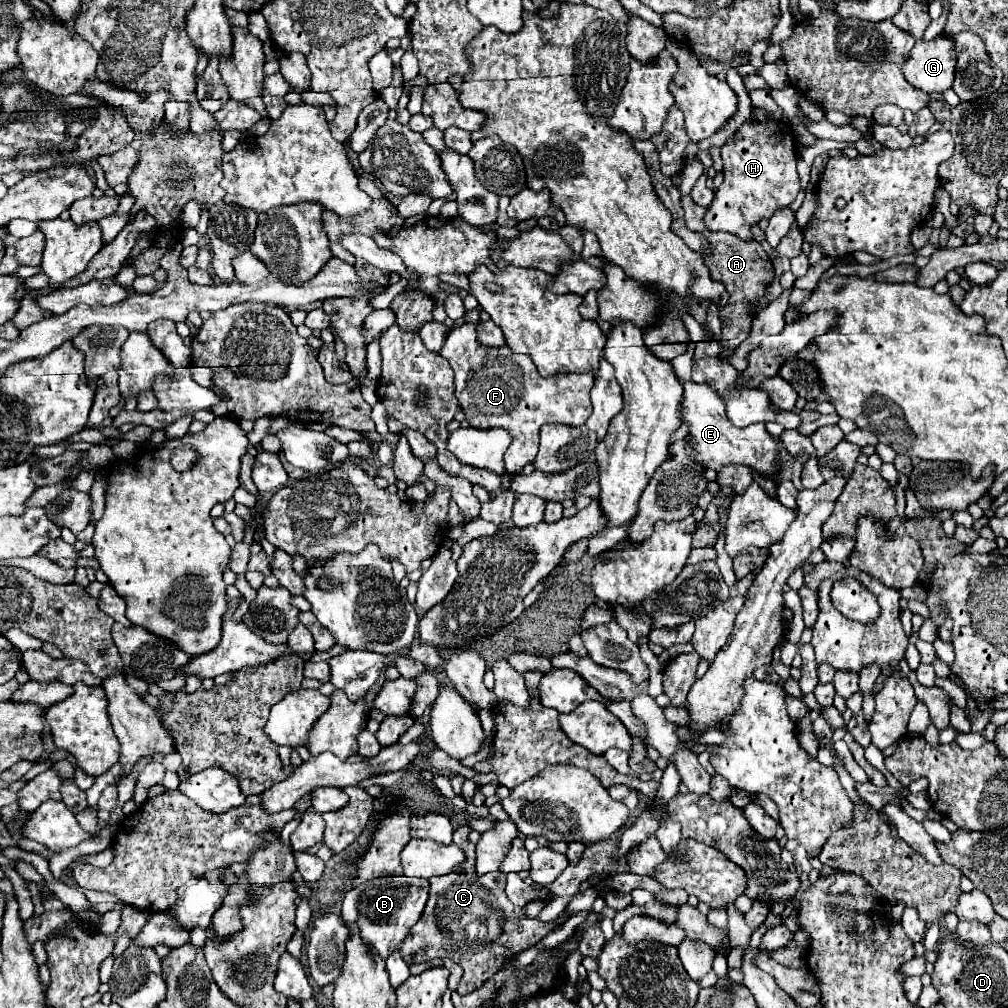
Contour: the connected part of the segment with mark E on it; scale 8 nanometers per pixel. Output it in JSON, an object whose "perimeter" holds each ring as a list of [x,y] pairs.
{"perimeter":[[[678,377],[678,381],[684,385],[684,397],[680,403],[680,413],[682,413],[682,423],[688,425],[688,441],[690,441],[690,449],[692,455],[698,463],[704,463],[706,467],[720,471],[720,467],[730,465],[730,463],[742,463],[750,469],[754,469],[756,473],[774,477],[778,483],[782,481],[792,481],[798,490],[802,490],[801,473],[806,461],[810,455],[805,454],[799,459],[790,457],[784,451],[784,445],[780,443],[780,439],[774,439],[764,423],[754,423],[750,427],[734,427],[730,423],[730,419],[724,415],[724,403],[720,403],[716,391],[712,391],[712,387],[704,387],[692,381],[684,381]]]}

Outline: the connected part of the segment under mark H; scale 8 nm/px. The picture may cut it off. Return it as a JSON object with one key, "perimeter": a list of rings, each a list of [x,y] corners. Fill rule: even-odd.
{"perimeter":[[[754,107],[750,119],[722,145],[720,155],[724,161],[724,181],[706,211],[706,225],[712,231],[728,231],[740,239],[752,239],[750,227],[760,219],[772,217],[776,209],[790,205],[800,191],[792,129],[786,121],[774,119],[766,109]]]}

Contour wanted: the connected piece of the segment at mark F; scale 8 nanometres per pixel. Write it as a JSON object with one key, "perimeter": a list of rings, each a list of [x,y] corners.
{"perimeter":[[[464,323],[462,327],[452,329],[440,355],[450,361],[454,371],[456,397],[466,413],[466,421],[478,429],[502,427],[510,433],[512,444],[504,455],[504,463],[508,473],[518,473],[526,463],[534,461],[538,451],[538,433],[544,423],[586,423],[592,413],[590,389],[594,383],[594,373],[586,371],[542,377],[528,355],[512,353],[508,347],[500,347],[499,353],[499,348],[480,345],[477,325]]]}

